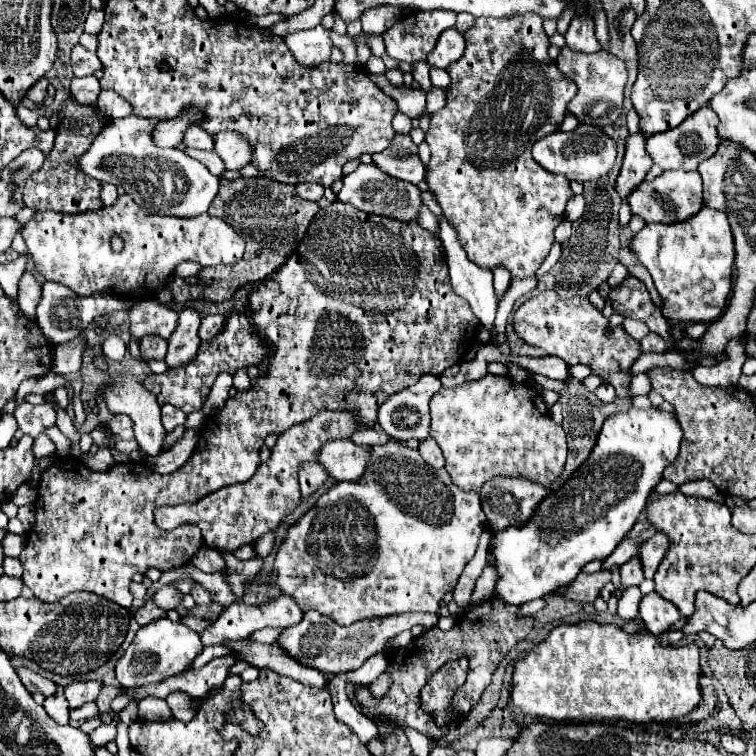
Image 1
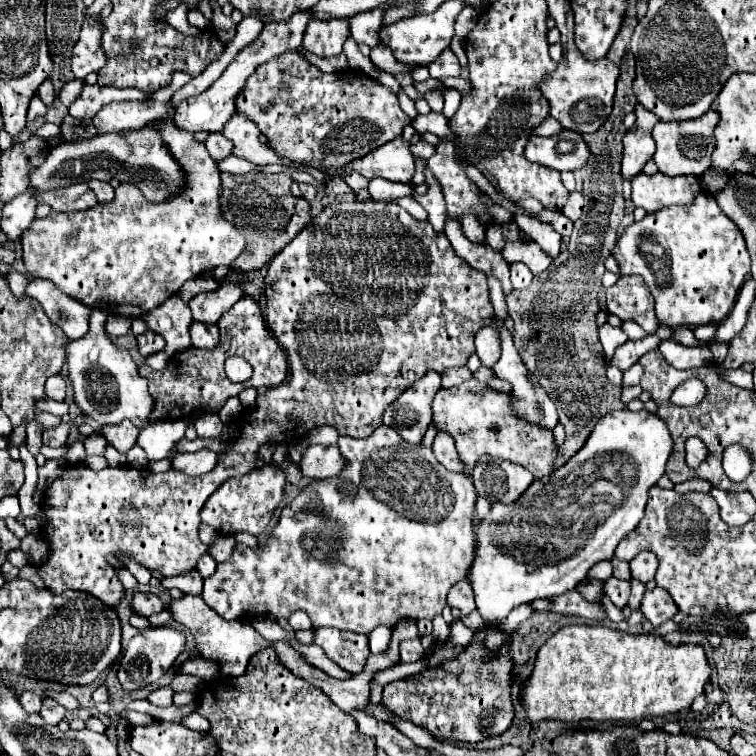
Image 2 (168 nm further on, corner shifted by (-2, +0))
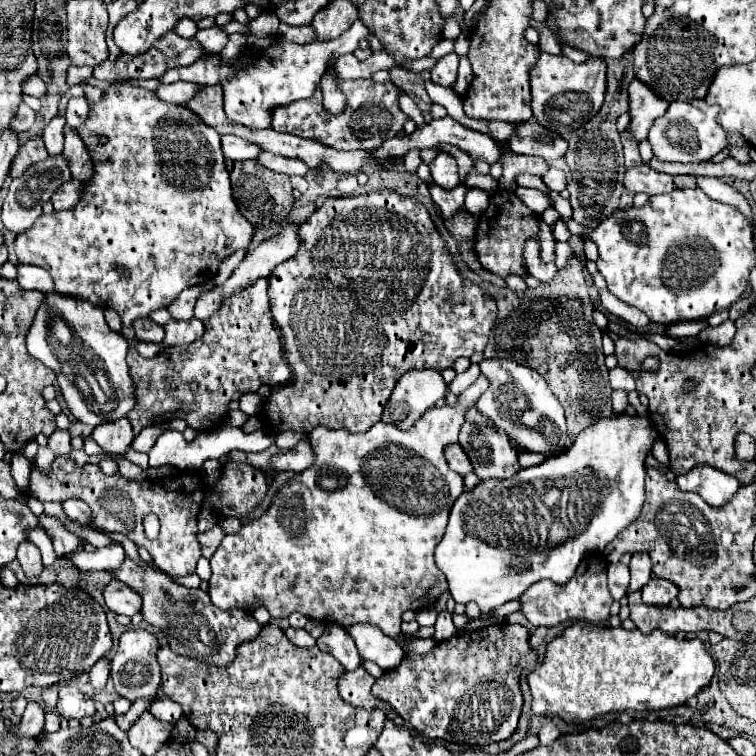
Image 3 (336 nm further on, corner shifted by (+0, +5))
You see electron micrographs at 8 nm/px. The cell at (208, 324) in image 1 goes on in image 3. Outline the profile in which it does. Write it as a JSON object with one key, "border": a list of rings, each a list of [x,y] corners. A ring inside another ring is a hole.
{"border":[[[198,318],[186,320],[186,322],[178,322],[178,320],[170,320],[166,326],[166,338],[164,344],[168,346],[180,346],[180,344],[190,344],[196,338],[202,338],[204,334],[204,322]]]}

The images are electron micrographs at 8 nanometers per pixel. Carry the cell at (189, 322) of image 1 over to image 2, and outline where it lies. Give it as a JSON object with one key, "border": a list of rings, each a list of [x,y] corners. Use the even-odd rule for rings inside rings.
{"border":[[[226,281],[222,283],[216,291],[210,293],[198,293],[192,301],[190,301],[190,309],[194,315],[194,321],[202,321],[202,323],[214,323],[212,319],[220,319],[224,315],[224,311],[228,311],[242,295],[242,281]]]}

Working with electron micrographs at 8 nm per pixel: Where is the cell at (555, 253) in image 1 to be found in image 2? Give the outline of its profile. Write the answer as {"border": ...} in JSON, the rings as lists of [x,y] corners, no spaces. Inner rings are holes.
{"border":[[[526,213],[514,215],[514,221],[516,221],[516,225],[518,225],[524,233],[528,233],[528,235],[534,239],[534,243],[538,243],[538,245],[542,247],[544,253],[548,253],[550,257],[556,257],[556,255],[560,253],[562,237],[554,231],[552,225],[542,223],[542,221],[538,221],[536,217],[526,215]]]}

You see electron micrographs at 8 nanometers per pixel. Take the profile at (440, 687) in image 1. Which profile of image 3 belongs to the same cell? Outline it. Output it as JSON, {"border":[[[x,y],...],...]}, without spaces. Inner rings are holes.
{"border":[[[508,622],[492,624],[468,634],[456,634],[446,642],[438,642],[434,650],[426,656],[408,654],[396,670],[388,670],[374,682],[374,696],[386,700],[394,710],[414,726],[420,734],[428,738],[442,738],[448,742],[458,742],[466,746],[484,746],[490,742],[506,740],[516,730],[522,692],[520,692],[520,672],[528,662],[534,662],[536,654],[528,646],[528,632],[524,626],[512,626]]]}

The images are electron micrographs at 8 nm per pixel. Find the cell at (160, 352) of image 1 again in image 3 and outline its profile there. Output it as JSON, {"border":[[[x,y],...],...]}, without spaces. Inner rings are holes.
{"border":[[[138,318],[134,324],[136,340],[140,342],[162,342],[164,340],[164,328],[148,318]]]}

